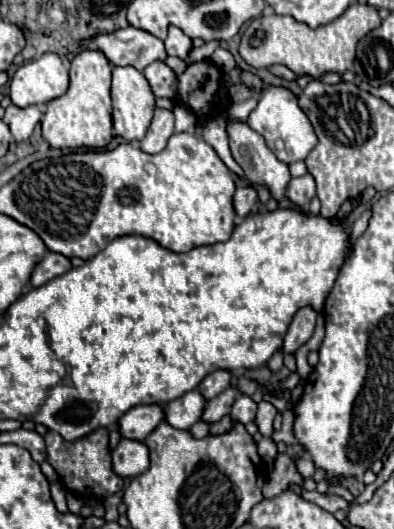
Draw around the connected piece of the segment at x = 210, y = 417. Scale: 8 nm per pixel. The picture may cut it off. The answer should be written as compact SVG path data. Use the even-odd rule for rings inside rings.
M228 387L226 391L222 391L220 395L216 395L214 399L208 401L206 409L204 409L204 415L202 419L208 421L208 423L214 423L214 421L220 421L224 415L230 413L232 409L232 403L234 399L240 395L240 391L236 387Z

